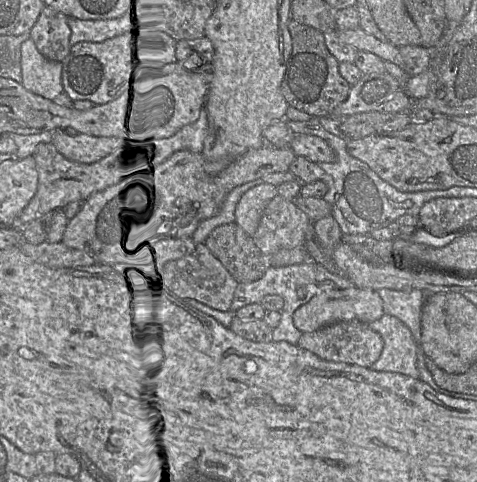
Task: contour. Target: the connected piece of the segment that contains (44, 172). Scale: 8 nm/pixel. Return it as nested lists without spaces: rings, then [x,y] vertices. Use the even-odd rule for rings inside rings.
[[[195,123],[176,128],[162,138],[154,141],[125,138],[125,144],[122,147],[105,158],[91,164],[66,158],[56,149],[52,142],[39,143],[33,155],[38,169],[38,190],[20,213],[18,226],[25,226],[30,221],[49,211],[63,209],[73,201],[87,200],[95,192],[102,191],[144,170],[167,154],[189,151],[194,137]]]

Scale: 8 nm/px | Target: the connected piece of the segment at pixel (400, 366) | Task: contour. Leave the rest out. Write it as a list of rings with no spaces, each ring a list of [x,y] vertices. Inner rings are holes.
[[[388,314],[366,324],[383,339],[381,354],[370,368],[375,371],[396,372],[419,378],[416,362],[419,346],[414,341],[409,328],[397,317]]]

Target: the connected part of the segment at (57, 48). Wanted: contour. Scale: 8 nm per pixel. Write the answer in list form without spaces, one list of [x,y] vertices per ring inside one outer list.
[[[45,6],[29,31],[29,37],[38,51],[47,59],[62,62],[70,53],[71,29],[68,17]]]

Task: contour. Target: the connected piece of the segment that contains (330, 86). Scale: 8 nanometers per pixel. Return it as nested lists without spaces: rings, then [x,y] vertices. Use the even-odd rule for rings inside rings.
[[[290,20],[287,25],[292,50],[286,61],[281,93],[289,107],[312,117],[324,117],[342,102],[350,91],[350,84],[339,72],[339,62],[325,45],[324,34],[309,26]]]

